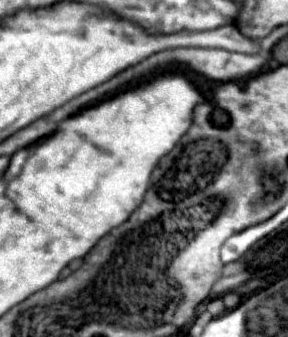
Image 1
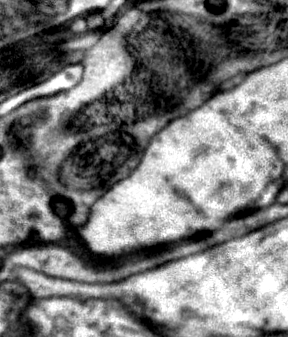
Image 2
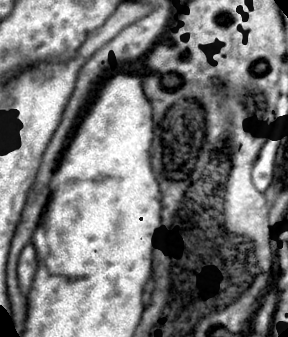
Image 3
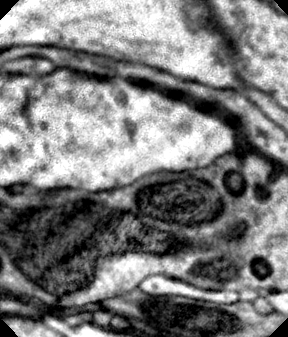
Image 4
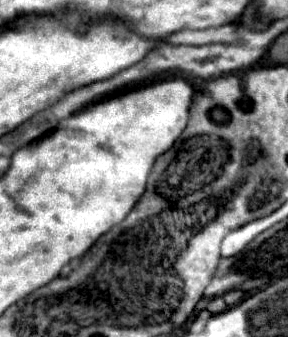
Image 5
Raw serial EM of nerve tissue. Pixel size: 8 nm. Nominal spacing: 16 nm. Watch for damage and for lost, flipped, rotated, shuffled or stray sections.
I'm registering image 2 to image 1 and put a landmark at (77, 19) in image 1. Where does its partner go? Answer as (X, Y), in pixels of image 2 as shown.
(187, 327)

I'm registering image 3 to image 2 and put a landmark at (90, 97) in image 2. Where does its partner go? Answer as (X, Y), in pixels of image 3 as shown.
(234, 177)

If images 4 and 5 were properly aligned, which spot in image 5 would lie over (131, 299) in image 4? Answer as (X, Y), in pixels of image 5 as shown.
(225, 272)

